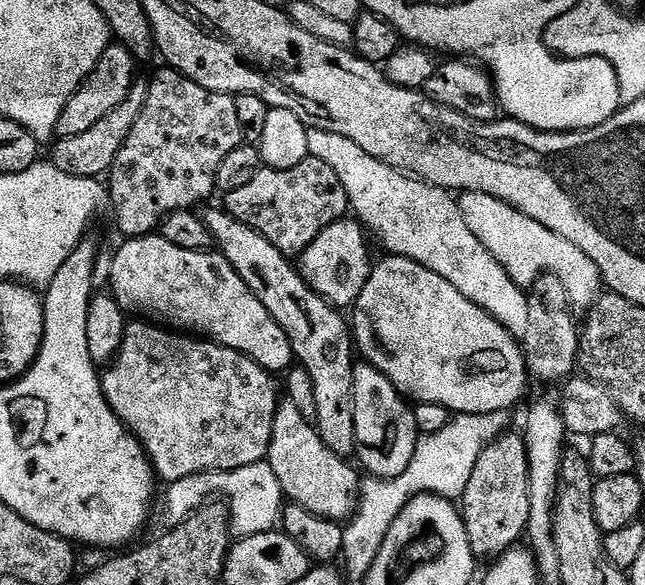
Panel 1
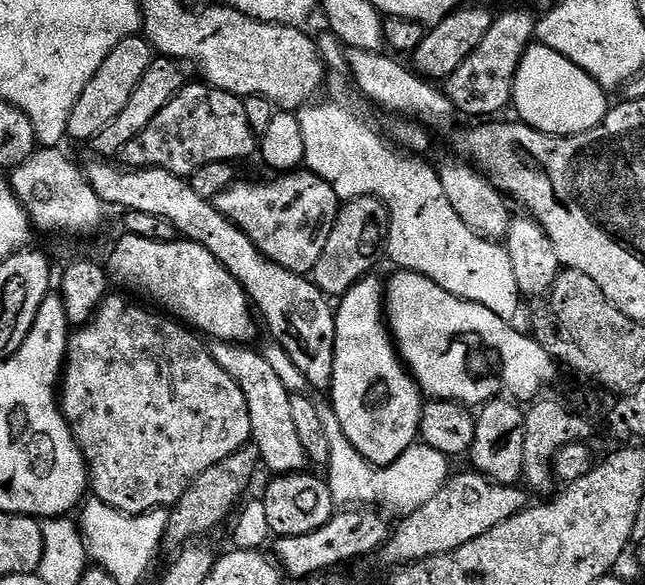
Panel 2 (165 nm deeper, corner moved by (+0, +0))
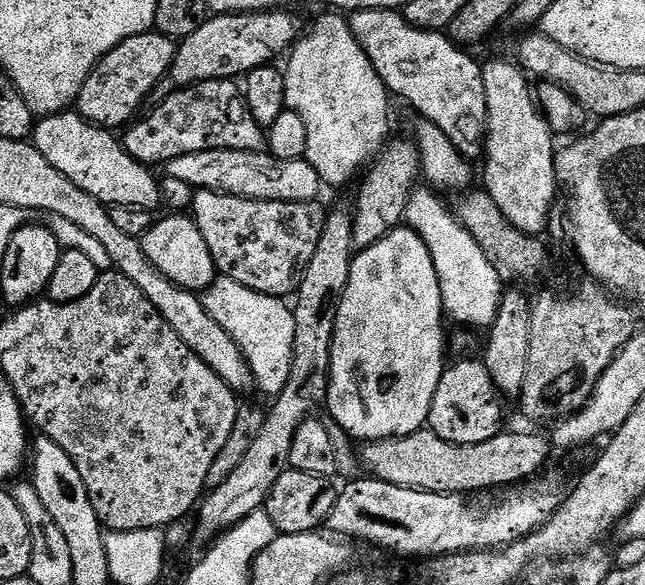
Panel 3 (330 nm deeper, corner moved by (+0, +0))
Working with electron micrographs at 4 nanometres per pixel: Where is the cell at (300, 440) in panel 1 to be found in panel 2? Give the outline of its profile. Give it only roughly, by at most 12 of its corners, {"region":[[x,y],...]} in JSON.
{"region":[[212,340],[238,382],[251,443],[272,474],[305,471],[293,393],[265,353]]}

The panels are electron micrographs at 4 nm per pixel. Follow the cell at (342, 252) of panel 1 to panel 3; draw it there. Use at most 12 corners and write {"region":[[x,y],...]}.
{"region":[[389,139],[362,176],[357,249],[405,223],[421,176],[415,139]]}

